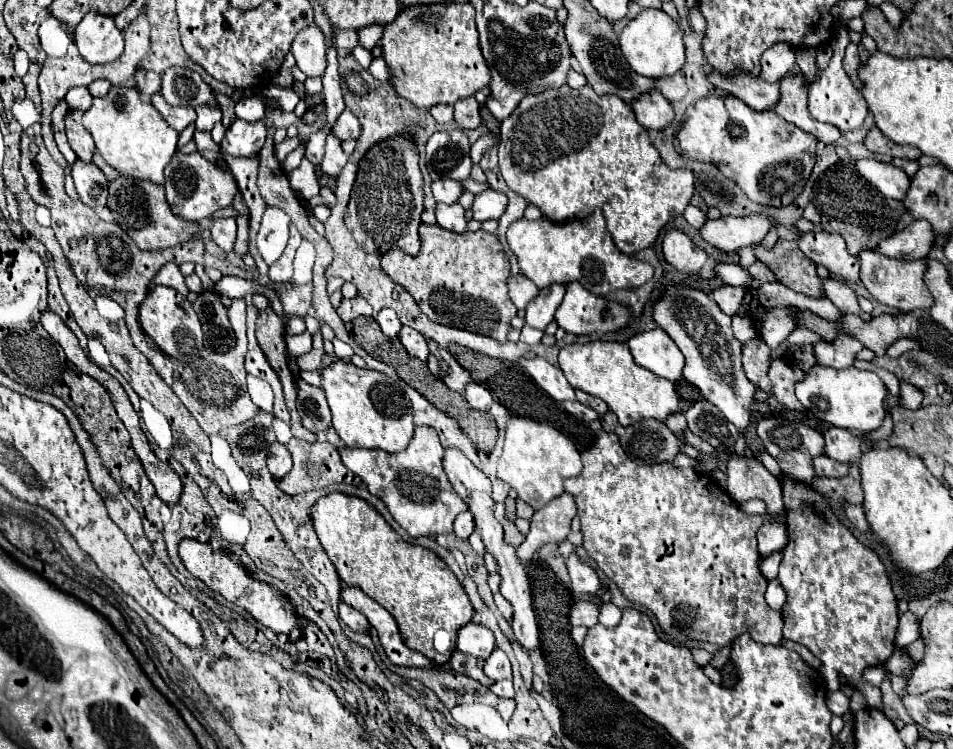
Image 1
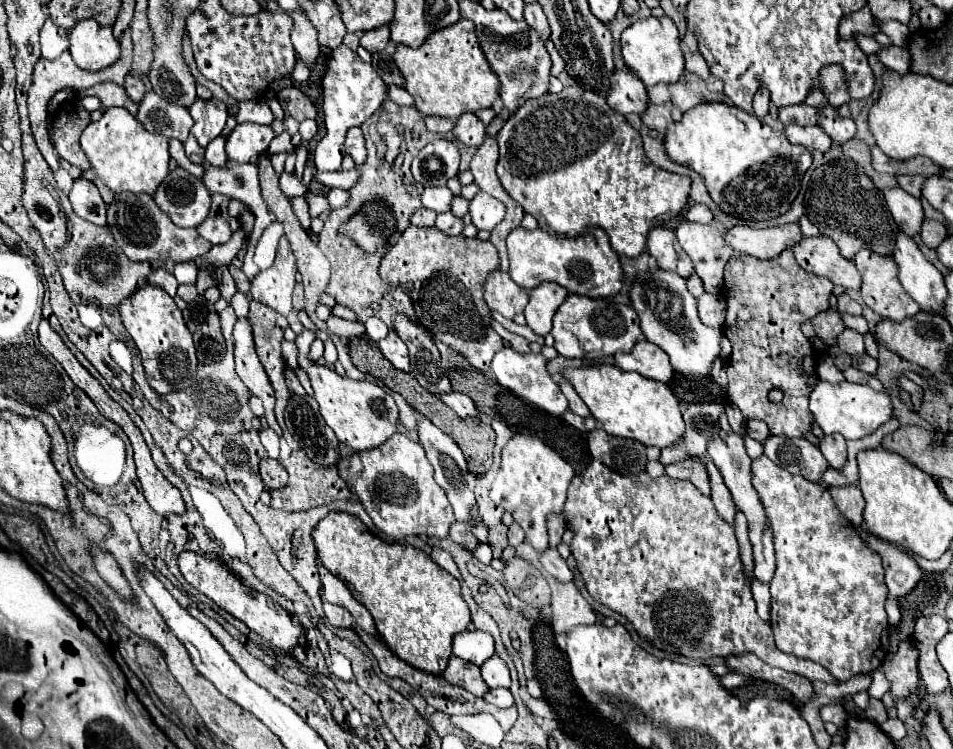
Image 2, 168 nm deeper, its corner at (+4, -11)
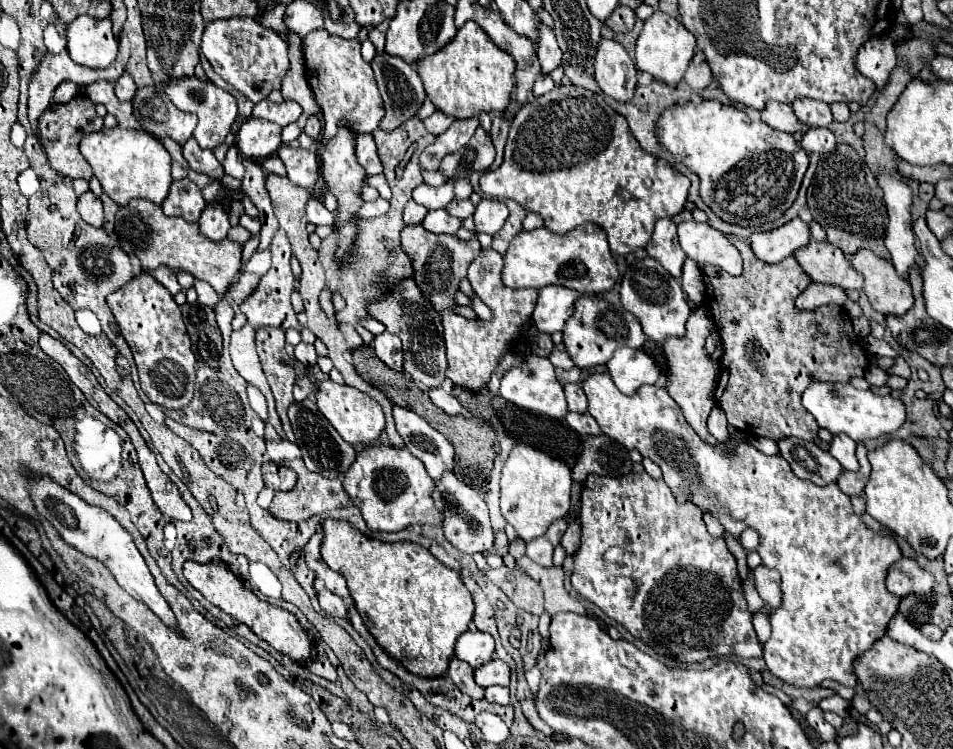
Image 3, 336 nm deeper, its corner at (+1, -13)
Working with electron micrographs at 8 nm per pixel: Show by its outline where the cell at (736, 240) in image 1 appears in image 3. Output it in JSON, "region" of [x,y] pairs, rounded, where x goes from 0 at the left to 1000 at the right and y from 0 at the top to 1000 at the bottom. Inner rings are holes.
{"region":[[[833,290],[825,300],[810,306],[806,311],[791,311],[787,316],[793,343],[804,351],[816,351],[829,343],[835,332],[846,330],[848,322],[850,322],[848,298],[844,298],[839,290]]]}

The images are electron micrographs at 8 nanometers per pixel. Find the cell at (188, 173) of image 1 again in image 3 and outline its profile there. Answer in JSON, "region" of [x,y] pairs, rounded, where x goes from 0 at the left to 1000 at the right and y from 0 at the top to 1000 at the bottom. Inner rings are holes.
{"region":[[[197,236],[191,242],[180,242],[178,258],[170,271],[170,279],[174,287],[185,287],[195,295],[208,295],[214,276],[216,276],[216,268],[210,252]]]}

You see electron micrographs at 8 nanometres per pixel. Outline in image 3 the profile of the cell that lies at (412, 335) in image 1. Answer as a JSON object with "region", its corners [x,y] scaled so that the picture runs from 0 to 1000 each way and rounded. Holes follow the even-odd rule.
{"region":[[[403,442],[392,450],[392,471],[399,482],[403,482],[409,493],[422,495],[422,458],[416,447]]]}

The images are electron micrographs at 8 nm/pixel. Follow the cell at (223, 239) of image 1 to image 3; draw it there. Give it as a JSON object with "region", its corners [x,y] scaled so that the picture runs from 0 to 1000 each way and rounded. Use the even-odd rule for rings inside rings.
{"region":[[[218,271],[216,279],[212,282],[212,290],[208,292],[208,298],[210,298],[210,311],[225,322],[235,319],[241,306],[239,287],[231,271]]]}

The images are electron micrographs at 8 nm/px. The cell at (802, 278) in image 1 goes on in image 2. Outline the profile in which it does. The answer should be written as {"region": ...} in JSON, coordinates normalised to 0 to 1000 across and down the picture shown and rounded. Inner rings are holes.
{"region":[[[824,332],[822,338],[805,348],[799,348],[788,340],[775,340],[775,343],[769,343],[761,356],[761,378],[757,389],[763,397],[763,429],[761,429],[759,445],[769,458],[769,471],[763,482],[765,535],[778,546],[782,559],[801,559],[809,581],[841,583],[843,578],[849,575],[849,567],[853,565],[851,551],[847,549],[847,533],[849,533],[851,517],[855,517],[855,511],[859,509],[855,495],[859,471],[853,469],[849,453],[841,445],[838,434],[843,429],[853,426],[857,418],[870,410],[872,386],[874,386],[874,378],[870,372],[843,362],[838,351],[834,351],[830,332]],[[811,517],[817,517],[824,525],[817,541],[805,533],[805,525]]]}

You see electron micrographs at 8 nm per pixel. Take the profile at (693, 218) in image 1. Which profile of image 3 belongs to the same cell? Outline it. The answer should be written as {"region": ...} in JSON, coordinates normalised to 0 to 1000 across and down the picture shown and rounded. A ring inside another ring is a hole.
{"region":[[[728,292],[714,298],[711,319],[718,338],[732,354],[745,351],[764,362],[766,367],[779,364],[779,343],[774,332],[762,322],[760,311],[747,306],[743,298],[730,298]]]}

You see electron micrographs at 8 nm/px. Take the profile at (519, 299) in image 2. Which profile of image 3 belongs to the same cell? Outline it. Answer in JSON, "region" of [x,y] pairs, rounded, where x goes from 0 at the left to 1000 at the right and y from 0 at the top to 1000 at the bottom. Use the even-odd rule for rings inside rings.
{"region":[[[508,332],[495,351],[491,375],[499,394],[514,410],[518,423],[514,429],[506,426],[489,426],[478,418],[464,418],[464,434],[468,445],[468,477],[470,493],[468,503],[483,517],[504,522],[512,514],[514,501],[525,485],[527,474],[533,469],[541,469],[541,455],[548,453],[550,434],[556,429],[565,389],[562,386],[533,386],[527,381],[527,343],[518,332]]]}

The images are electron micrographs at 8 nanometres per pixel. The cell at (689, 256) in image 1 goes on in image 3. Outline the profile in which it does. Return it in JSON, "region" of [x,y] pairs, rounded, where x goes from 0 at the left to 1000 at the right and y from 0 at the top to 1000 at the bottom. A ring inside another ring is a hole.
{"region":[[[690,292],[688,295],[688,306],[684,311],[684,319],[678,327],[678,335],[705,370],[714,372],[714,367],[716,367],[716,351],[720,346],[720,338],[716,338],[716,330],[711,327],[709,300],[703,292]]]}

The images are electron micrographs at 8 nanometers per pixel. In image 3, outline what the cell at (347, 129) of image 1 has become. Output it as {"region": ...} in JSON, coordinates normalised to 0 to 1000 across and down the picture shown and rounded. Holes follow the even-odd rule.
{"region":[[[376,178],[374,180],[374,210],[386,234],[401,231],[401,218],[397,212],[390,178]]]}

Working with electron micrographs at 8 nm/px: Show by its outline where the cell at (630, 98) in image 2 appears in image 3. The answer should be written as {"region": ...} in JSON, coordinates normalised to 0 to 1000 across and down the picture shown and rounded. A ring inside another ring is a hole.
{"region":[[[630,52],[623,73],[623,103],[630,119],[651,138],[665,127],[667,87],[648,55]]]}

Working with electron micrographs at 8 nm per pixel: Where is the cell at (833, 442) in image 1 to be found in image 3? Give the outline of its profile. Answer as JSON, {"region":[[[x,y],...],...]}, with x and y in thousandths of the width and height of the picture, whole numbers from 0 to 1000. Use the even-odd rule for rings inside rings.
{"region":[[[877,581],[871,591],[871,607],[881,615],[881,621],[890,629],[900,629],[900,613],[898,613],[898,589],[888,581]]]}

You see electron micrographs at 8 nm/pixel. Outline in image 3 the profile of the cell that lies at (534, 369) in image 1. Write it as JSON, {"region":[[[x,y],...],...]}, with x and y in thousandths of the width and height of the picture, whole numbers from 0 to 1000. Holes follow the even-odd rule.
{"region":[[[560,471],[546,490],[539,490],[539,493],[529,498],[527,514],[525,514],[525,527],[531,535],[546,543],[546,546],[571,551],[571,554],[575,554],[579,559],[592,559],[594,551],[596,551],[592,522],[590,522],[590,514],[586,511],[586,506],[581,501],[579,485],[573,477],[567,477],[567,474],[560,474]]]}

